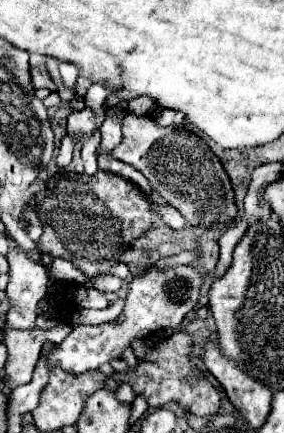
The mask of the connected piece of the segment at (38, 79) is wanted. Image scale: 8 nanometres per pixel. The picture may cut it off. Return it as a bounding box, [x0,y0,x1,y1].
[31,66,57,92]

